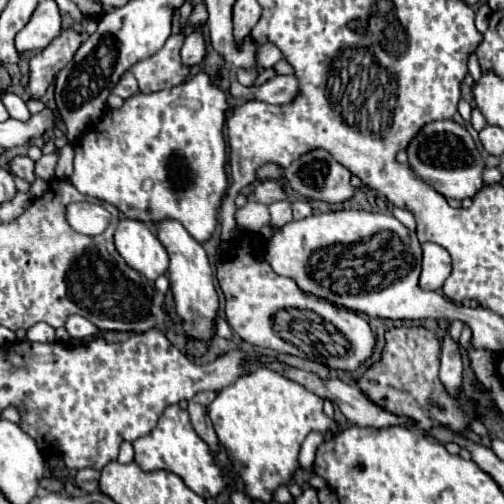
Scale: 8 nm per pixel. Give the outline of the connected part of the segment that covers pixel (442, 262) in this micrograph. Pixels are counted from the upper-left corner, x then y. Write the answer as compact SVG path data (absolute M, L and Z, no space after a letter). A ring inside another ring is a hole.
M423 243L423 271L419 285L429 291L439 291L445 279L451 275L451 257L449 253L435 243Z

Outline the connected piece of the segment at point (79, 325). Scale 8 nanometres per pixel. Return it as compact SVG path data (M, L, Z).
M71 315L65 325L71 339L93 339L99 335L99 329L81 315Z

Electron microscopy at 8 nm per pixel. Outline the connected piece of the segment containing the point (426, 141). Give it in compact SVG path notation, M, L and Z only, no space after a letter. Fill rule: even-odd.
M451 119L427 123L411 139L405 153L409 157L409 165L411 165L413 173L447 199L473 197L483 185L483 181L481 181L481 173L485 169L483 155L477 151L475 141L469 135L469 131Z

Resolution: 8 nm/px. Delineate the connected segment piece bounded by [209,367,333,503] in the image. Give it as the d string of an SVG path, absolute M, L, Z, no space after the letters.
M263 367L237 377L235 383L221 389L209 405L209 417L229 453L233 471L245 483L245 493L263 503L271 501L273 491L299 469L297 455L307 433L313 429L327 433L333 427L323 413L321 397Z

